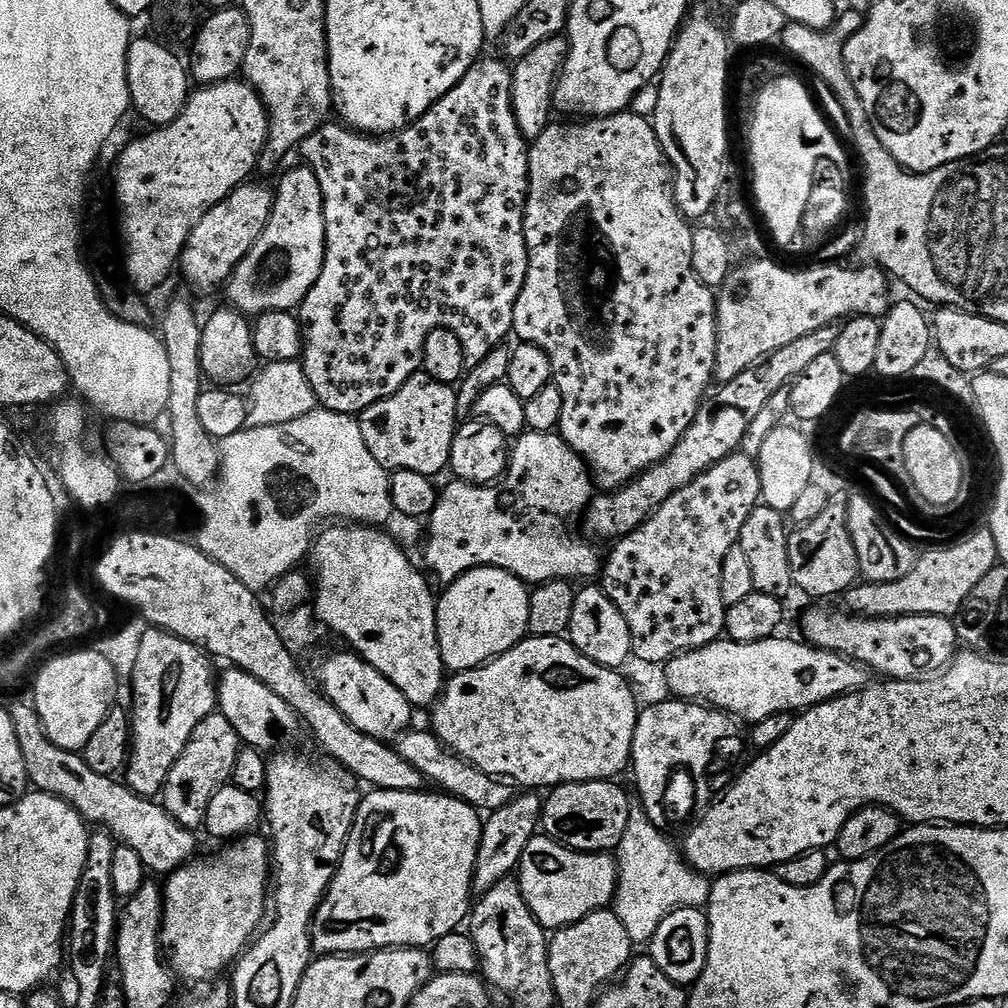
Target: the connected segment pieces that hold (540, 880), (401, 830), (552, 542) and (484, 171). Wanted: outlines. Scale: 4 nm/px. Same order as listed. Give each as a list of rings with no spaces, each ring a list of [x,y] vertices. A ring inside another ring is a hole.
[[[537,834],[520,859],[522,898],[545,930],[565,928],[591,912],[605,911],[616,898],[616,861],[602,852],[576,852],[546,835]]]
[[[372,790],[361,799],[354,826],[350,830],[350,838],[346,842],[346,850],[342,854],[342,862],[334,874],[334,882],[328,888],[320,909],[312,919],[312,951],[316,954],[335,956],[337,954],[363,954],[366,952],[379,952],[381,948],[422,948],[427,949],[436,943],[438,938],[457,931],[460,924],[469,919],[470,905],[474,900],[472,875],[478,858],[480,845],[480,829],[482,816],[475,808],[466,802],[457,800],[455,796],[437,794],[432,790],[419,792],[399,792],[398,790]]]
[[[529,432],[515,437],[514,443],[511,445],[508,453],[508,467],[505,468],[503,477],[496,481],[495,484],[467,484],[465,480],[453,479],[452,484],[448,484],[439,489],[436,505],[429,515],[426,517],[428,523],[428,537],[424,540],[424,564],[423,567],[430,573],[431,579],[437,585],[447,586],[455,582],[459,576],[464,576],[470,570],[475,568],[501,568],[510,574],[514,574],[518,579],[523,580],[529,586],[545,584],[551,580],[567,580],[569,582],[577,582],[576,580],[584,580],[580,582],[588,582],[591,578],[599,577],[602,571],[602,552],[595,548],[592,544],[587,544],[580,536],[572,536],[572,532],[568,529],[568,523],[578,517],[585,511],[594,497],[594,484],[590,479],[590,474],[586,469],[586,465],[571,448],[567,442],[562,439],[556,432]]]
[[[477,59],[470,71],[438,103],[434,104],[431,110],[426,114],[422,114],[422,118],[418,118],[414,123],[407,124],[401,132],[365,134],[355,131],[340,122],[335,122],[336,124],[332,124],[333,122],[325,122],[321,128],[314,130],[314,134],[310,134],[310,138],[306,138],[300,143],[298,152],[299,155],[304,155],[303,163],[307,167],[314,169],[318,178],[318,186],[322,186],[322,210],[324,211],[324,265],[318,274],[318,282],[314,282],[314,286],[310,286],[310,294],[306,294],[306,298],[301,302],[298,309],[300,328],[304,331],[302,365],[306,381],[313,388],[319,407],[330,410],[331,412],[359,414],[365,412],[370,406],[374,406],[374,402],[382,402],[386,398],[390,398],[409,378],[421,371],[424,363],[424,359],[422,358],[424,343],[430,334],[430,330],[434,330],[435,328],[445,328],[454,334],[458,334],[458,338],[462,342],[462,350],[466,354],[468,368],[478,366],[478,362],[482,362],[482,358],[486,358],[486,354],[490,354],[490,350],[501,347],[507,341],[504,339],[507,336],[511,337],[513,335],[514,306],[518,302],[518,294],[522,294],[522,286],[526,282],[526,270],[528,269],[528,247],[526,246],[526,238],[524,237],[524,207],[528,201],[528,150],[530,144],[529,141],[524,139],[522,132],[518,130],[518,124],[514,118],[512,106],[512,68],[503,59],[500,59],[501,61],[484,59]]]

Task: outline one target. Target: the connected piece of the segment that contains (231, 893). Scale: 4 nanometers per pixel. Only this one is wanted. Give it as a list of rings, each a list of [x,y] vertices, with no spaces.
[[[248,834],[243,838],[237,839],[235,842],[229,843],[228,848],[221,856],[220,860],[200,860],[193,859],[191,862],[183,864],[177,872],[167,877],[166,883],[163,885],[164,894],[164,923],[160,926],[160,947],[166,953],[167,963],[170,965],[171,971],[177,977],[180,976],[184,980],[193,980],[194,983],[200,984],[203,980],[212,982],[217,979],[216,976],[224,967],[231,965],[240,959],[242,953],[253,943],[254,937],[261,931],[264,920],[264,907],[270,904],[270,844],[267,839],[264,840],[257,834]]]

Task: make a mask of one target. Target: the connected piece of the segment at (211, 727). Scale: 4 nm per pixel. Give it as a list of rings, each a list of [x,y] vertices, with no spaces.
[[[213,714],[202,718],[198,726],[194,726],[194,734],[190,734],[190,742],[182,750],[178,762],[170,770],[164,783],[162,803],[165,810],[183,828],[199,829],[204,823],[206,806],[210,806],[210,798],[232,779],[234,762],[238,762],[238,754],[242,747],[239,734],[230,726],[225,716]]]

